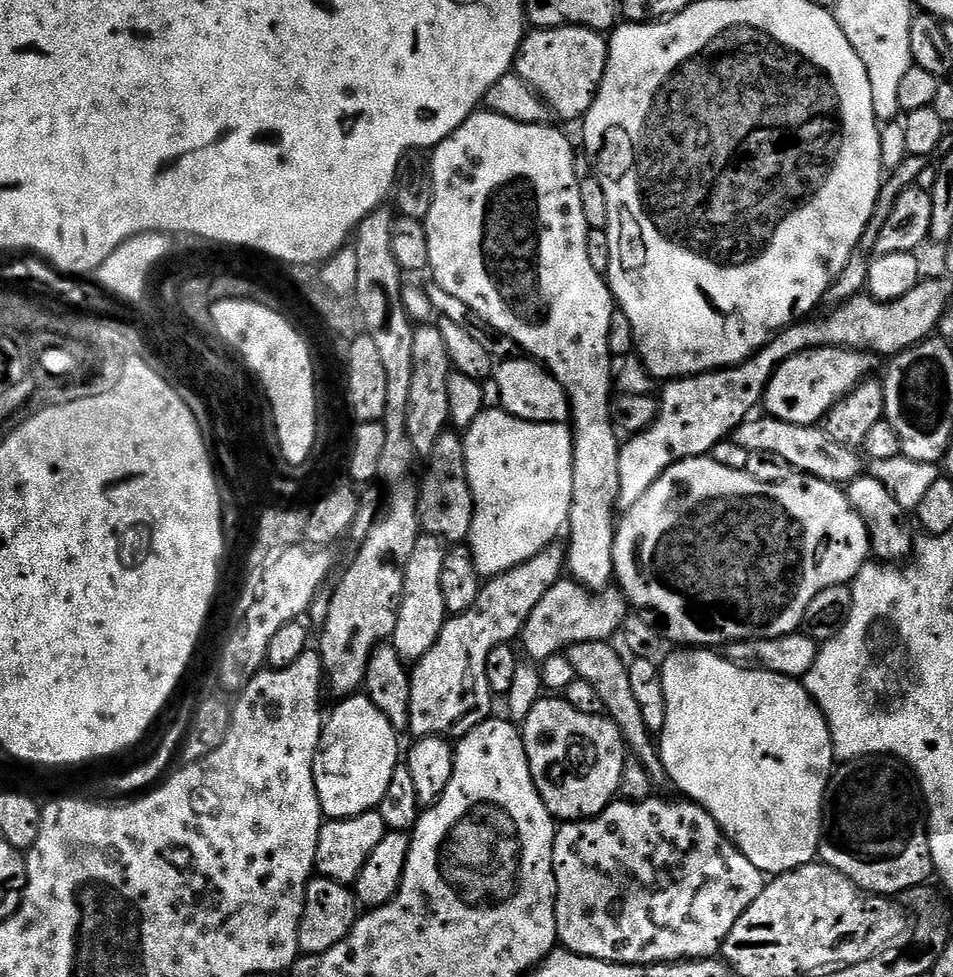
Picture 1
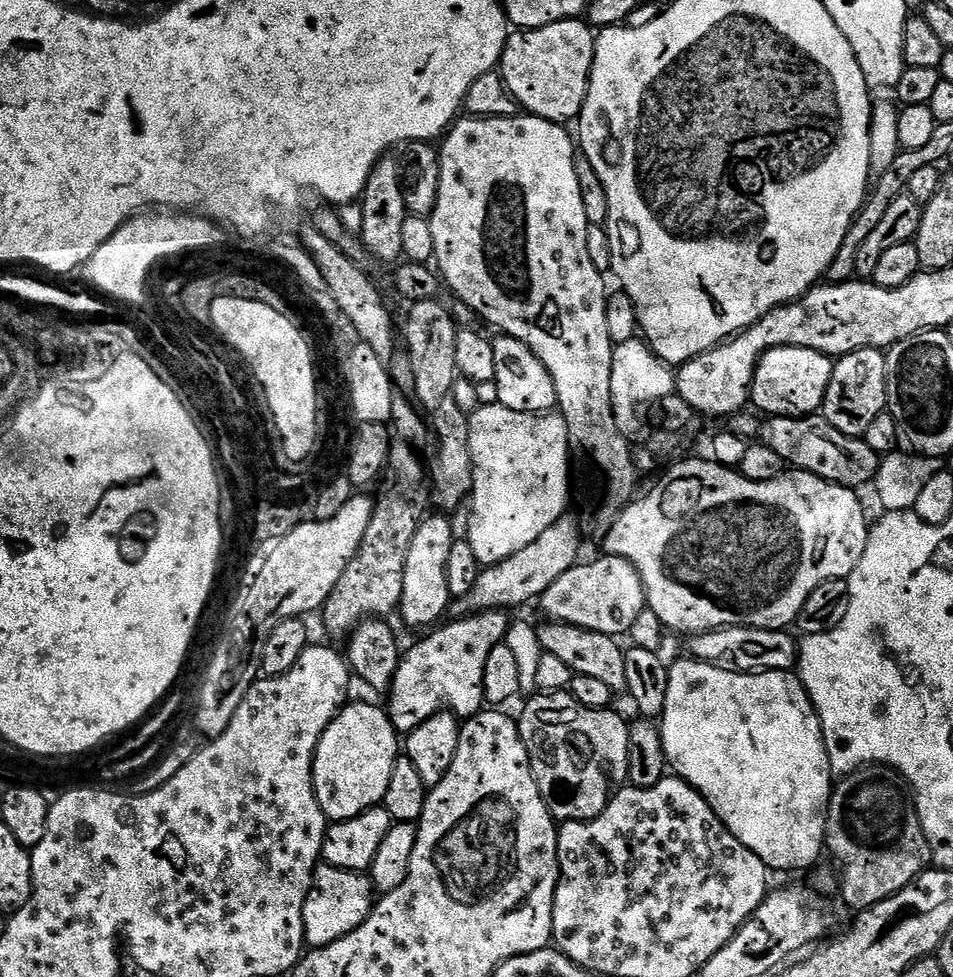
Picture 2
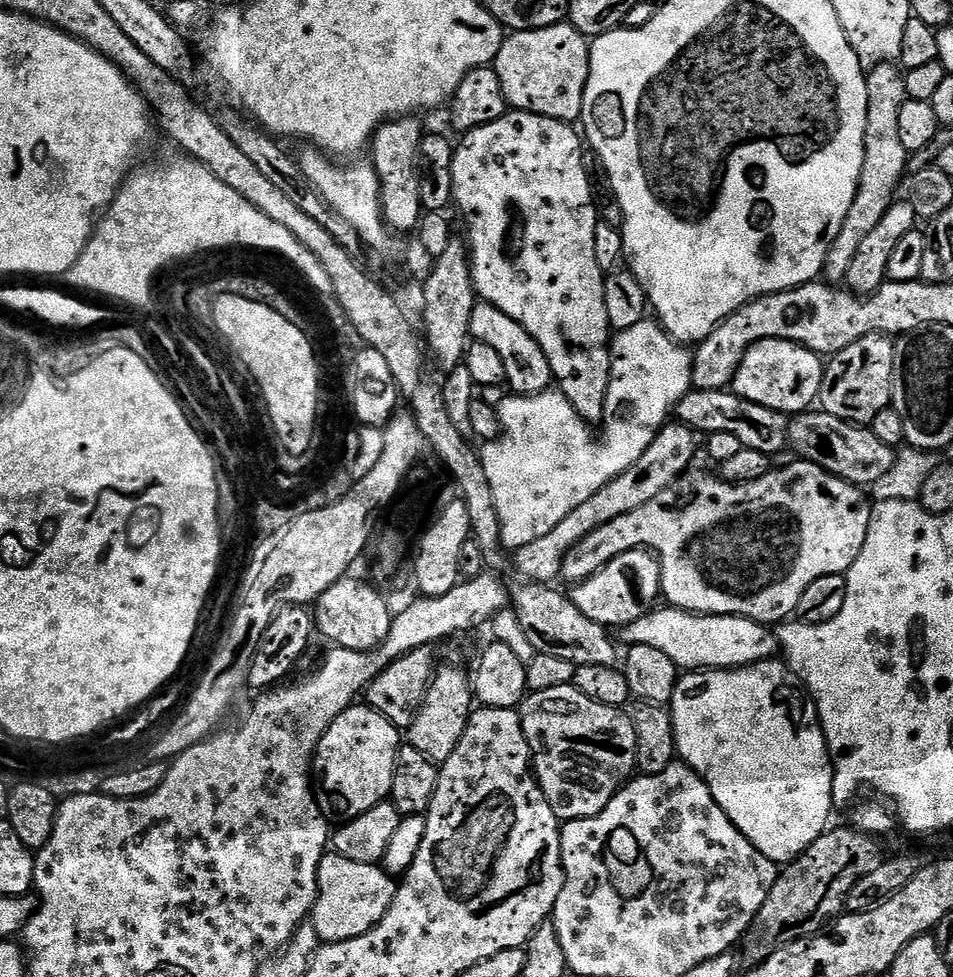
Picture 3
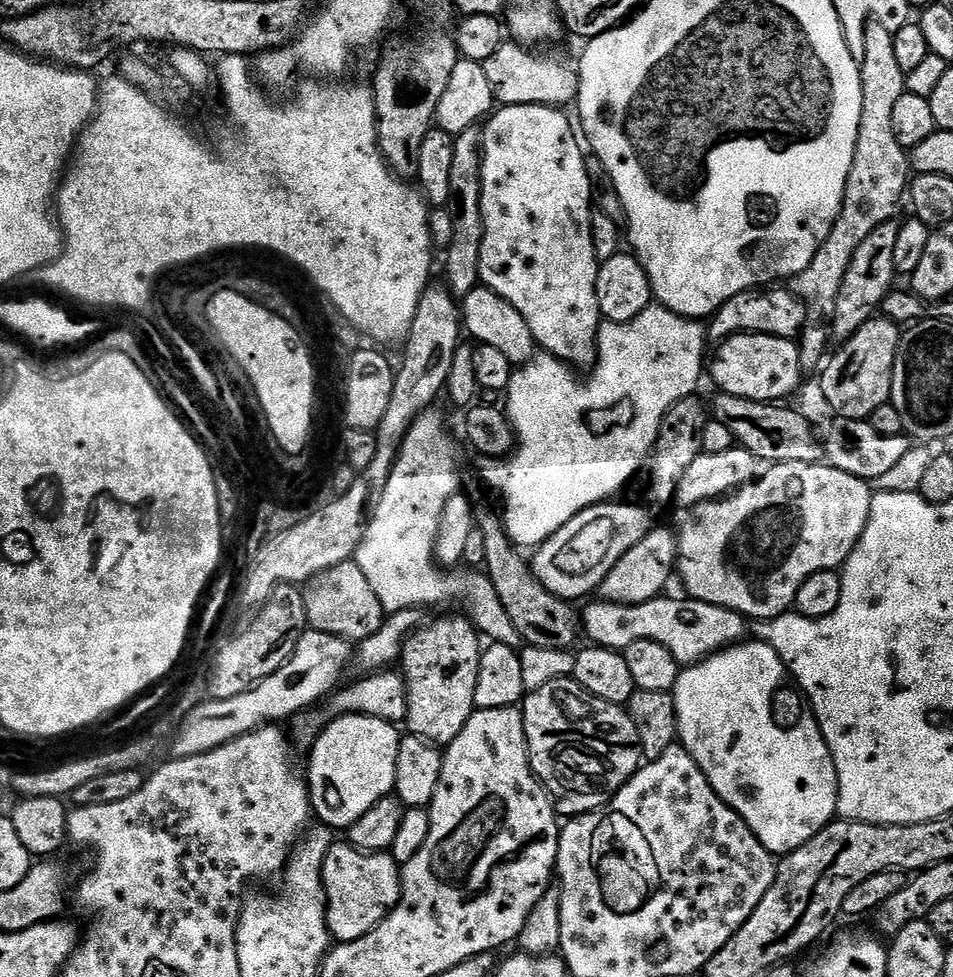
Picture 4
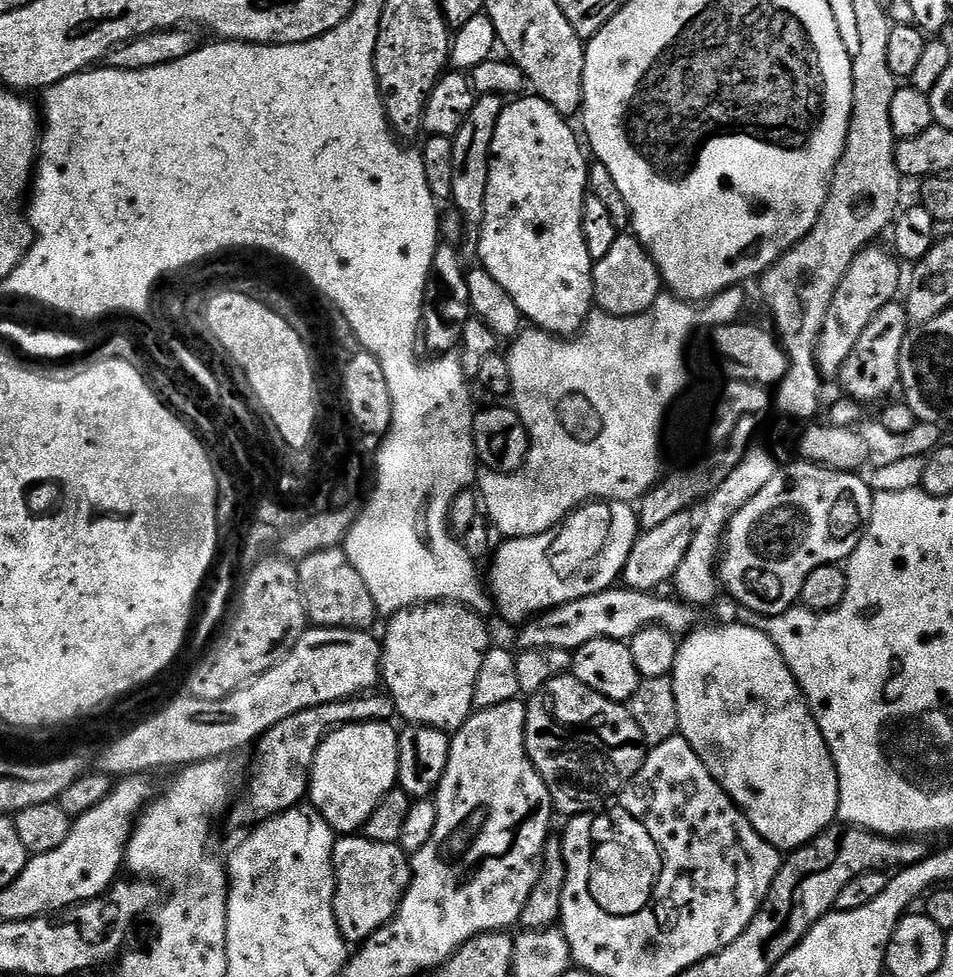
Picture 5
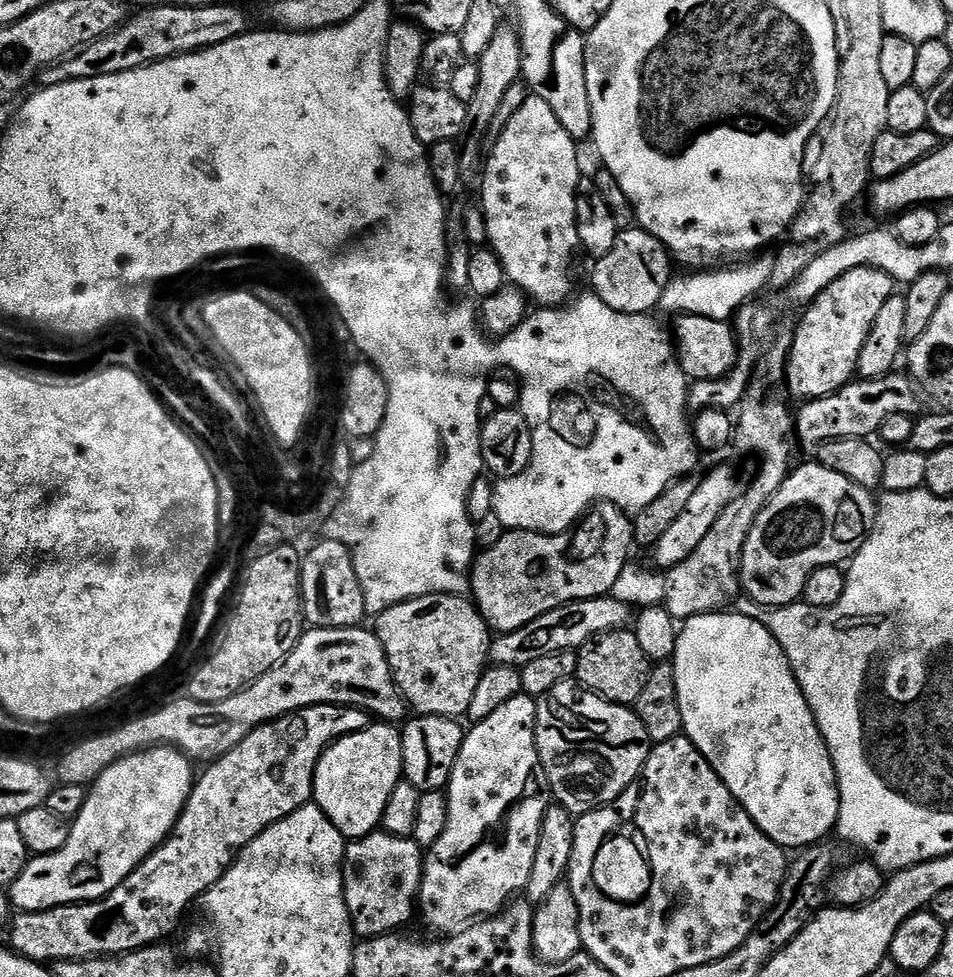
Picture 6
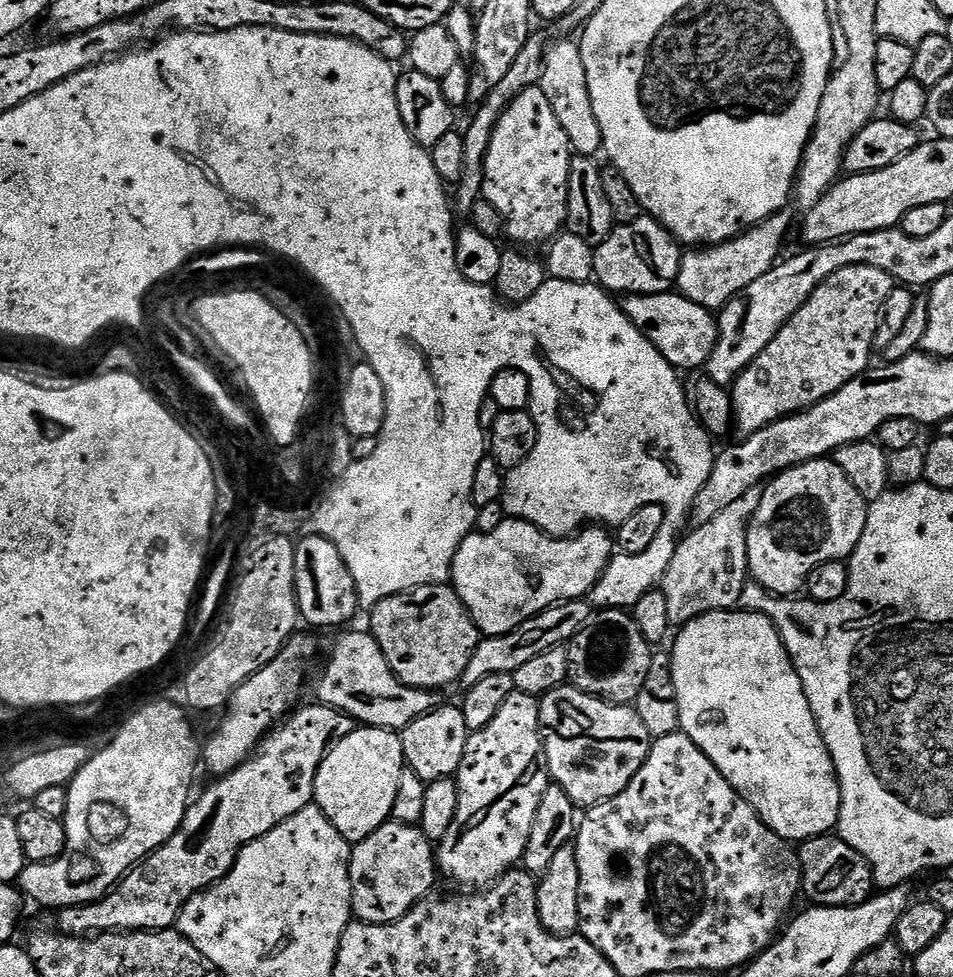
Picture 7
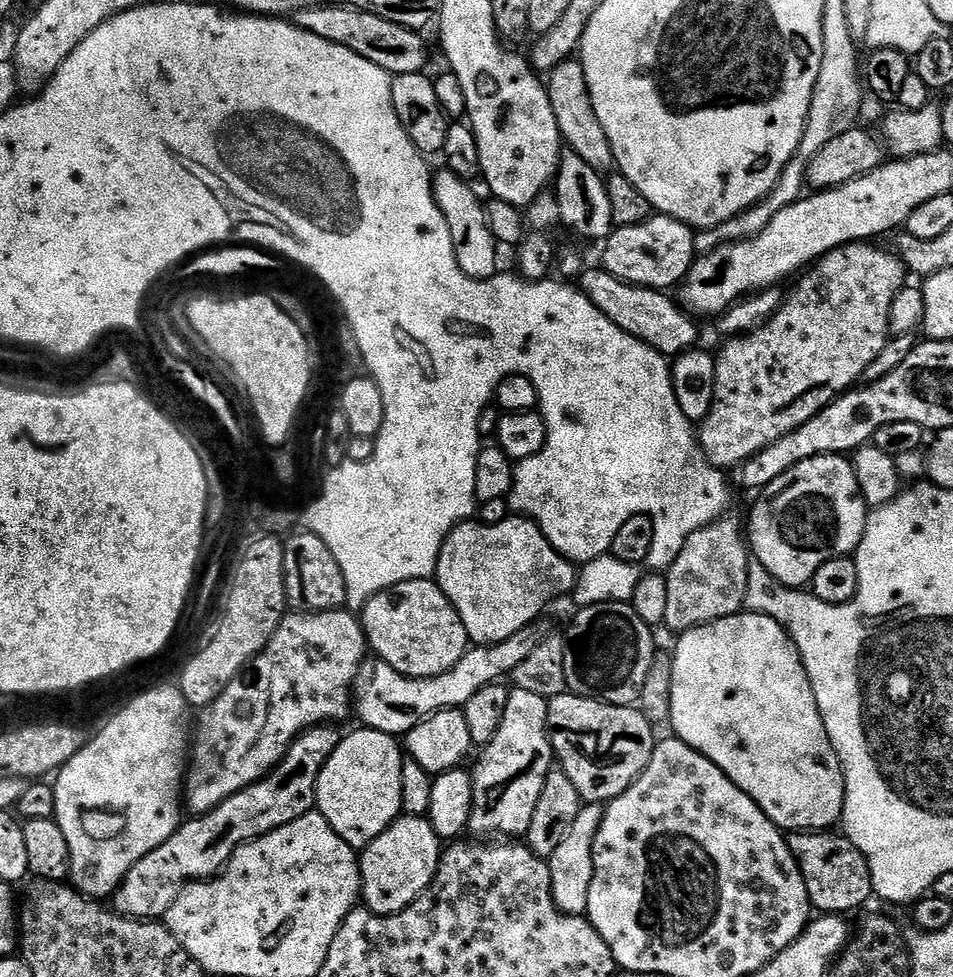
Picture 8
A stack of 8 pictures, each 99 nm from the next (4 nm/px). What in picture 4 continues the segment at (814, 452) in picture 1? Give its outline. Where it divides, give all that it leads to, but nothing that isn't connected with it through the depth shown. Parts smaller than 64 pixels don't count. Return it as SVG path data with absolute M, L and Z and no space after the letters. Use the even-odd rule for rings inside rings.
M833 415L831 419L826 421L821 428L818 428L818 443L823 459L831 468L842 470L859 480L874 482L882 474L887 474L914 446L913 441L907 435L887 436L886 434L878 434L878 430L874 430L874 426L868 420L851 420L837 415Z

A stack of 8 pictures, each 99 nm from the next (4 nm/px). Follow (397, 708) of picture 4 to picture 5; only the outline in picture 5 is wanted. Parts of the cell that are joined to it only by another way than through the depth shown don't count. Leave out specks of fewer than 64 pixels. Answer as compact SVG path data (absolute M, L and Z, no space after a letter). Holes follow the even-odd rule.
M361 694L346 700L335 700L319 704L313 708L302 710L266 730L256 741L252 756L252 773L248 776L248 800L244 800L232 816L240 824L255 826L279 812L285 812L297 807L300 800L309 795L312 783L312 767L314 758L320 749L320 743L331 734L335 728L343 728L345 724L353 723L357 718L368 722L388 722L396 716L396 707L391 696L387 694Z

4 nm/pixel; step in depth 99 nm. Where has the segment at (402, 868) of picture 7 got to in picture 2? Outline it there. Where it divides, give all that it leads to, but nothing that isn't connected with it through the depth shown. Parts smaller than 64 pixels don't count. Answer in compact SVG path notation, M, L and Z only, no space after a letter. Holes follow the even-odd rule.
M321 862L312 871L312 887L304 903L304 939L312 948L325 948L330 942L338 942L338 938L358 930L358 926L370 918L373 907L374 889L371 879L365 873L342 870Z

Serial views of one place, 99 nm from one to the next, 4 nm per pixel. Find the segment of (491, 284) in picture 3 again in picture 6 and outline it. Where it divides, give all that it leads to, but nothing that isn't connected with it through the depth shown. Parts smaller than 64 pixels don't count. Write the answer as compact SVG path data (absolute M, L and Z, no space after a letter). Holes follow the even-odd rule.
M529 95L491 148L482 168L484 185L480 188L490 250L502 262L505 277L521 288L525 296L540 306L563 305L564 296L573 295L572 255L580 248L576 225L576 191L582 173L580 156L576 153L577 141L572 140L566 130L562 130L562 122L554 118L554 110L550 110L540 96Z

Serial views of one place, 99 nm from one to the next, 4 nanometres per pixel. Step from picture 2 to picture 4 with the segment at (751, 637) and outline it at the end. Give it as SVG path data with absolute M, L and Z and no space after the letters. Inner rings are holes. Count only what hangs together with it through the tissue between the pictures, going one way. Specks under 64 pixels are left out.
M657 598L641 604L612 604L609 600L597 599L596 604L582 612L582 628L593 645L602 648L623 650L634 642L649 640L658 642L674 654L681 666L699 664L716 652L731 648L745 639L745 617L740 613L710 602L683 598L664 600Z

